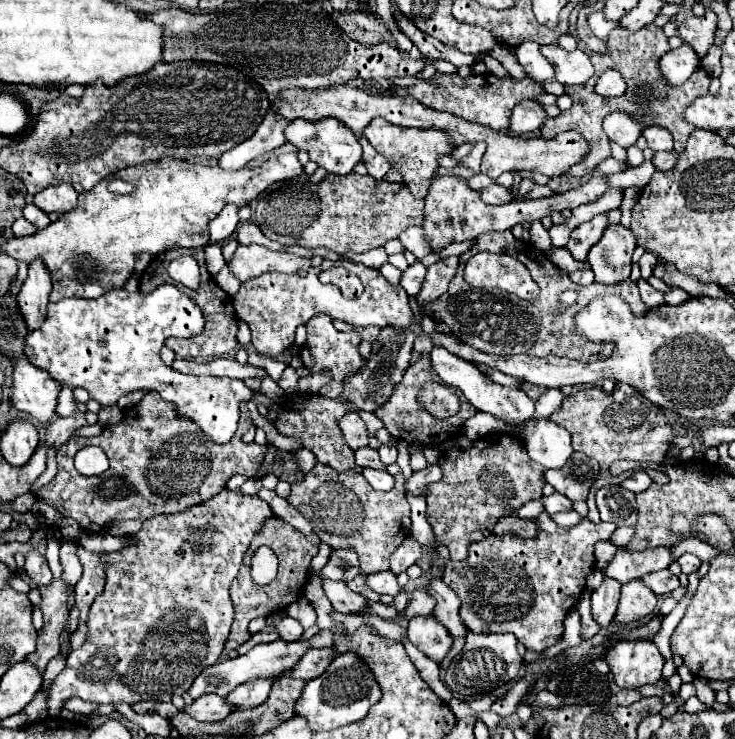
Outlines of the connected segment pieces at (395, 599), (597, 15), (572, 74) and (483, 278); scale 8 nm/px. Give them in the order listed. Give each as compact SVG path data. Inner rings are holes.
M407 594L381 596L381 602L383 602L383 604L391 604L391 606L395 606L399 612L403 612L403 610L405 610L405 606L407 606Z
M591 12L587 16L587 22L589 22L589 28L597 34L597 38L603 38L603 40L609 36L611 30L615 30L619 26L619 22L607 20L603 12Z
M549 44L549 46L541 46L541 54L553 64L555 78L563 86L585 84L595 74L593 64L583 50L567 52L557 44Z
M475 254L465 264L465 280L473 288L499 288L526 301L535 300L540 292L529 270L509 254Z

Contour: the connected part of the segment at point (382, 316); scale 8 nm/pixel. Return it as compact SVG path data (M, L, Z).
M323 260L323 264L317 268L311 268L307 276L273 272L273 274L261 274L241 284L237 296L233 298L233 306L235 306L237 318L247 322L251 330L251 342L259 354L269 356L269 358L283 354L295 342L295 328L299 324L307 324L307 320L323 312L351 326L363 326L363 328L365 326L377 326L377 328L393 326L393 328L407 328L407 330L413 330L415 336L423 336L423 328L415 320L415 314L409 308L409 302L407 302L409 296L405 294L401 286L389 284L375 268L367 268L361 262L349 262L351 272L361 278L365 292L355 300L347 300L341 296L341 292L333 284L321 284L317 278L321 270L327 270L335 264L339 262Z

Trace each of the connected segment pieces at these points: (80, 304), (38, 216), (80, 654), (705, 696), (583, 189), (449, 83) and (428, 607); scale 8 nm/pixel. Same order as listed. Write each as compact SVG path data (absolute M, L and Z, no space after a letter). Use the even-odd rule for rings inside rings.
M163 284L151 294L127 294L125 288L111 290L109 294L103 294L97 300L81 300L81 298L65 298L55 304L47 306L47 318L41 328L29 332L25 342L25 354L29 362L41 370L47 370L51 378L55 378L61 386L69 388L85 388L93 400L97 400L101 406L113 406L117 400L129 392L137 392L141 388L157 390L159 396L171 404L175 404L179 416L191 418L205 436L217 444L227 444L239 422L239 404L243 400L255 400L257 404L271 406L271 400L263 396L261 392L253 392L245 386L243 380L233 378L217 378L217 376L193 376L193 374L181 374L167 364L161 362L159 352L163 346L163 340L167 336L179 336L179 338L191 338L201 334L205 330L205 316L201 314L201 308L197 302L193 302L187 294L183 294L173 284Z
M25 206L23 216L25 216L33 226L37 226L37 230L49 226L49 222L51 222L49 216L47 216L43 210L37 210L37 206Z
M221 490L217 496L209 498L207 502L201 502L197 506L193 506L187 512L179 512L179 514L159 514L153 516L149 520L143 522L141 532L135 534L137 544L123 548L121 552L113 552L113 554L105 554L105 562L107 562L107 584L105 584L105 592L101 596L95 598L91 610L89 610L89 632L87 632L87 640L79 650L73 650L67 658L67 666L63 668L63 672L51 682L49 688L43 690L43 694L47 696L47 704L49 704L49 716L61 716L63 710L63 702L77 696L81 700L87 702L97 702L97 704L117 704L117 702L125 702L125 704L135 704L141 700L161 700L161 702L171 702L173 694L185 694L189 690L189 686L193 684L193 680L209 666L213 666L217 662L217 658L223 652L225 640L229 636L231 630L231 622L233 622L233 604L231 604L231 596L229 596L229 586L231 582L237 578L241 564L243 564L243 556L253 540L253 536L261 530L263 522L273 516L271 508L267 502L263 502L257 496L243 496L231 490Z
M695 678L695 680L693 680L693 686L695 686L695 690L697 690L697 698L699 698L703 704L711 706L711 704L715 702L715 692L711 690L711 686L709 686L707 680Z
M433 176L431 186L429 186L429 194L425 196L423 230L425 230L425 236L431 240L431 248L435 252L435 250L439 250L439 248L443 248L445 244L451 244L451 242L475 240L479 234L483 234L487 230L509 230L515 224L541 220L543 216L549 216L551 212L561 212L565 208L573 210L575 206L595 202L597 198L601 198L605 194L607 188L609 188L607 186L607 176L591 176L579 188L573 188L573 190L567 190L567 192L561 192L561 194L551 194L551 196L537 198L537 200L517 198L517 200L511 200L509 204L489 206L479 198L479 194L475 190L471 190L465 184L463 178Z
M435 72L429 80L421 80L413 86L405 86L405 88L395 88L391 90L393 96L413 96L415 100L419 100L421 104L441 110L441 112L449 112L455 116L461 116L469 122L475 124L483 124L489 126L493 130L509 130L509 114L513 112L513 106L517 106L523 100L537 100L539 94L545 94L543 86L523 78L497 78L495 74L479 74L479 76L467 76L461 78L459 74L441 74ZM433 78L437 78L437 82L433 82Z
M417 588L413 594L411 594L411 600L409 600L409 606L405 610L405 618L413 618L417 614L431 614L435 608L435 600L425 592L425 588Z

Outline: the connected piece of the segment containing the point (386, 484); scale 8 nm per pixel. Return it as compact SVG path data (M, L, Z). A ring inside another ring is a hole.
M365 468L363 476L369 480L369 484L375 490L391 490L393 488L393 476L387 470L373 470L373 468Z

